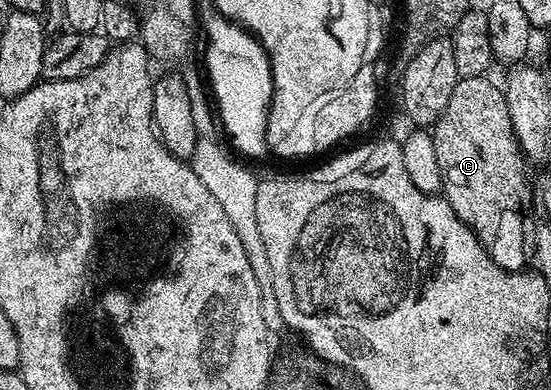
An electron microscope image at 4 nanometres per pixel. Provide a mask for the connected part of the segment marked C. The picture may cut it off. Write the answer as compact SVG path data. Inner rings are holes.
M487 75L483 76L461 76L460 80L454 86L454 94L450 94L450 102L446 102L446 110L442 110L442 114L436 119L435 124L431 125L430 131L432 141L434 142L434 151L438 154L438 170L442 170L443 195L446 197L448 205L454 210L456 217L462 221L469 230L478 238L478 242L486 250L486 254L498 266L502 266L508 272L519 272L525 267L524 264L530 260L530 220L529 212L532 207L532 189L530 187L530 176L524 173L524 164L526 158L520 150L520 144L516 141L514 128L510 122L510 106L504 97L503 87L499 83L491 84Z

